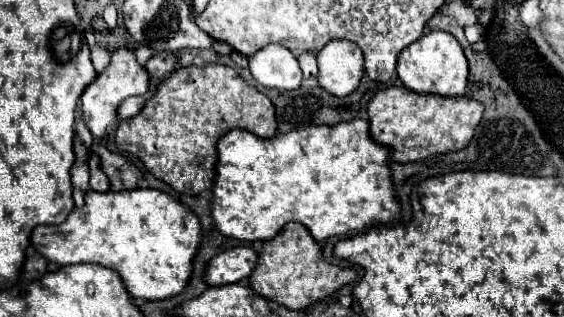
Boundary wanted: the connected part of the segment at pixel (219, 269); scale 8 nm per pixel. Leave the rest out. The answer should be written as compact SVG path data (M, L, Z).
M237 246L213 256L205 268L205 282L209 286L225 286L241 282L251 274L257 254L251 248Z

